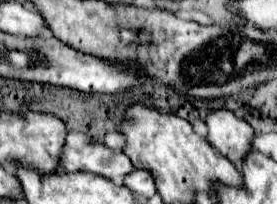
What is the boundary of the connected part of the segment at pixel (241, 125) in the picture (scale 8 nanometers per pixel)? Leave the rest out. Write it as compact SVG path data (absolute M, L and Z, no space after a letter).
M229 110L211 112L207 116L207 128L209 128L207 134L209 144L237 166L253 150L251 146L251 140L255 136L253 128L243 118L237 118Z

